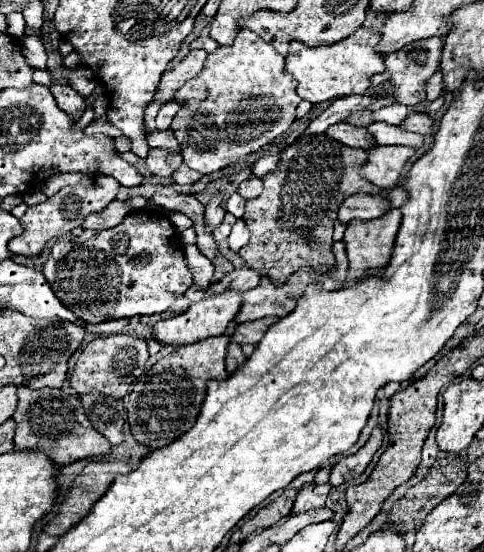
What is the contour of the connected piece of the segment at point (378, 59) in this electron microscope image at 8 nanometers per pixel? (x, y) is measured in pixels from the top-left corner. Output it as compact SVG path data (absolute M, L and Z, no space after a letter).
M360 27L352 37L348 37L348 41L340 41L340 45L330 47L324 45L324 49L308 49L308 45L292 41L286 55L286 71L292 73L294 79L298 81L300 97L308 99L314 105L338 97L364 95L366 89L370 87L370 77L386 69L384 53L376 51L378 43L380 33L366 27Z

